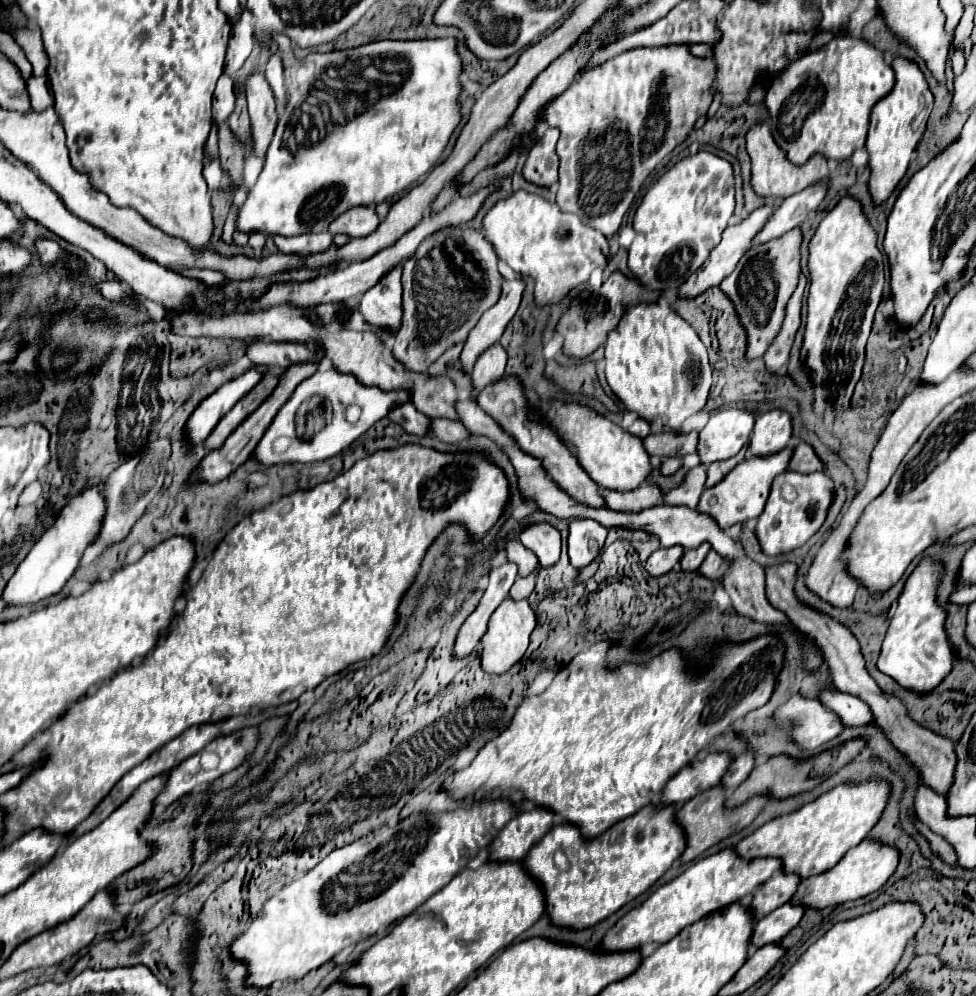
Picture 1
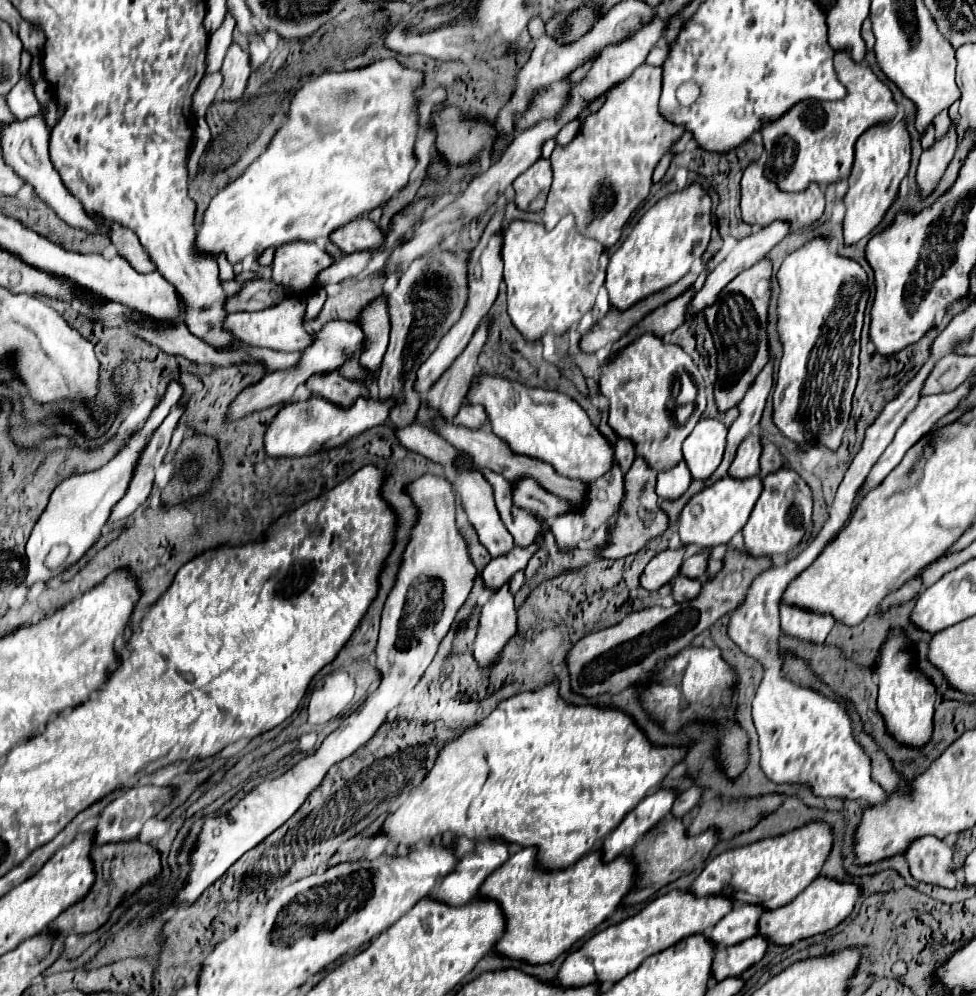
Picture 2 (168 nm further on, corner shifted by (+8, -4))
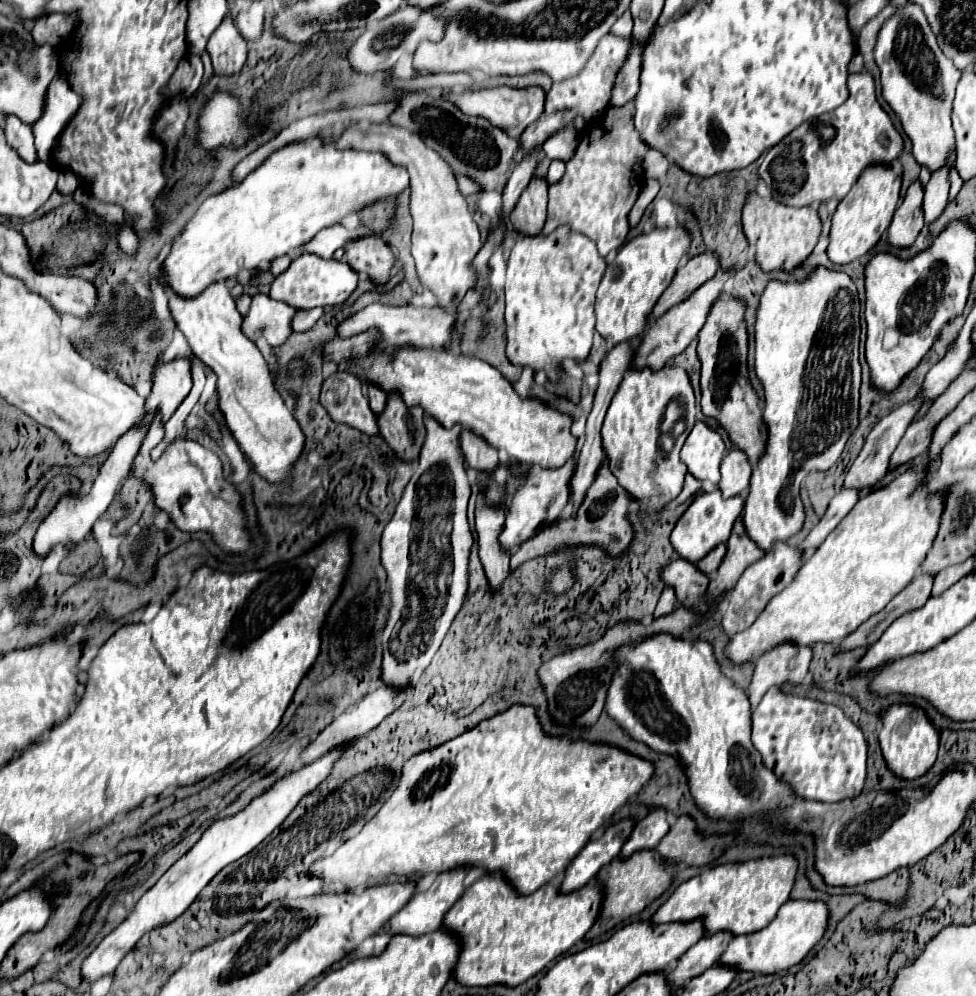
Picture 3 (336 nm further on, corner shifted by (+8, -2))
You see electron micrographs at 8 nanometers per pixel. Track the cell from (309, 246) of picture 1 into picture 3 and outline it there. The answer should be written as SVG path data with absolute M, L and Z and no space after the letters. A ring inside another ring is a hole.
M304 252L292 260L292 264L288 266L286 272L282 272L274 278L272 288L270 288L270 298L282 300L282 302L294 306L296 310L342 304L354 292L356 282L358 282L358 274L346 262L324 260L316 254Z

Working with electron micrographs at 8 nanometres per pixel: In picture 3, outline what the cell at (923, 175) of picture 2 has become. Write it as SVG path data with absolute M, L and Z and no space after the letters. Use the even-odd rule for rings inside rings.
M916 180L906 196L904 202L898 206L894 220L888 228L888 242L892 246L900 246L906 248L914 242L916 234L920 232L922 224L924 224L924 210L922 210L922 198L924 198L924 186L920 184L920 180Z

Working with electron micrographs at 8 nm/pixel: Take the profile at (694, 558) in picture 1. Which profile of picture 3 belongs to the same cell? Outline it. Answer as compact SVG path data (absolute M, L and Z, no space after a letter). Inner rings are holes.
M720 544L720 546L714 548L712 552L708 552L702 560L698 560L696 566L700 568L700 572L704 572L706 576L710 576L710 574L720 566L720 562L722 562L722 558L724 558L724 552L726 552L726 546Z

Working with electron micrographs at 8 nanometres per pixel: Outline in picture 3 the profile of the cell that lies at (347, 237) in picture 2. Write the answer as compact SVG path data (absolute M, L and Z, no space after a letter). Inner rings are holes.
M368 234L356 240L350 240L346 246L346 262L352 270L358 270L370 278L374 278L378 284L388 282L390 270L394 264L394 254L390 252L388 244L378 234Z

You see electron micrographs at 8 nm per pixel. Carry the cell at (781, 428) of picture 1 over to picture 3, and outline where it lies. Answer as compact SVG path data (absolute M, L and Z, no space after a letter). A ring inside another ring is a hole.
M740 448L730 450L722 460L720 474L722 474L722 480L718 486L724 498L746 492L750 484L750 474L752 474L750 462L746 460L746 452L740 452Z

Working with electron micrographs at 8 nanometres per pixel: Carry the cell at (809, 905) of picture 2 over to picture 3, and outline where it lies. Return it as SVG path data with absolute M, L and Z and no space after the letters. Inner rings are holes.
M788 900L780 910L778 916L762 930L736 936L726 952L722 954L722 964L732 964L738 970L752 970L758 974L772 974L788 970L790 966L798 964L826 934L830 920L830 908L822 900Z

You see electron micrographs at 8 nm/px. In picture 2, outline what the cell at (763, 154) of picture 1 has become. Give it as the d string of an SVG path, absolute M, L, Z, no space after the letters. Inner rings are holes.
M750 164L744 170L740 186L742 186L742 202L740 202L742 220L746 224L752 224L752 226L762 228L762 226L768 226L776 220L782 220L782 222L788 222L790 232L794 232L798 228L810 228L816 220L820 220L820 216L824 212L824 192L822 192L820 186L810 186L802 194L786 194L786 192L778 190L778 186L774 186L764 176L764 170L756 164Z

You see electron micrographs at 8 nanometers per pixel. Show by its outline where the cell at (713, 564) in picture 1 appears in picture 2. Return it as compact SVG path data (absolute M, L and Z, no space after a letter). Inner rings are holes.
M678 576L674 582L672 582L672 596L676 602L684 602L684 600L690 600L698 594L700 590L700 580L690 580L686 576Z

